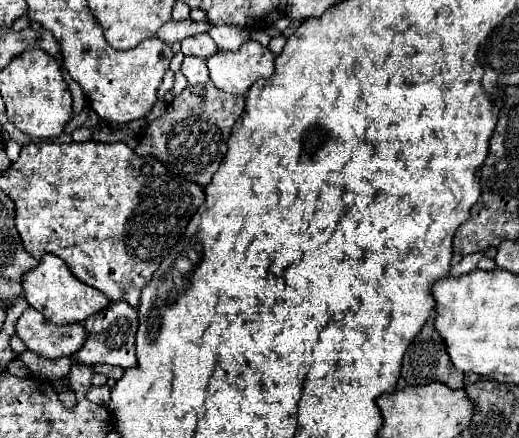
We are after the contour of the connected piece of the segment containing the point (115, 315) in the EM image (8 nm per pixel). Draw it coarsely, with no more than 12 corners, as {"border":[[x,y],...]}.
{"border":[[110,302],[84,322],[88,340],[74,362],[136,364],[138,312]]}

